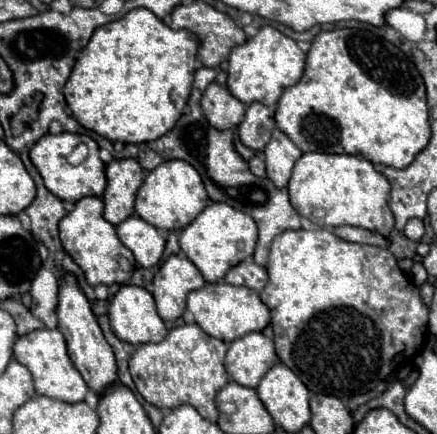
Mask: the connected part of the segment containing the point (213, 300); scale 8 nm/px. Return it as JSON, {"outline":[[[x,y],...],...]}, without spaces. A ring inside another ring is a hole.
{"outline":[[[213,283],[197,291],[191,291],[187,297],[187,309],[193,313],[197,325],[207,335],[215,339],[223,339],[225,343],[231,343],[253,331],[263,331],[263,327],[267,327],[271,319],[267,305],[261,303],[257,291],[247,289],[247,287],[227,285],[227,283]]]}

